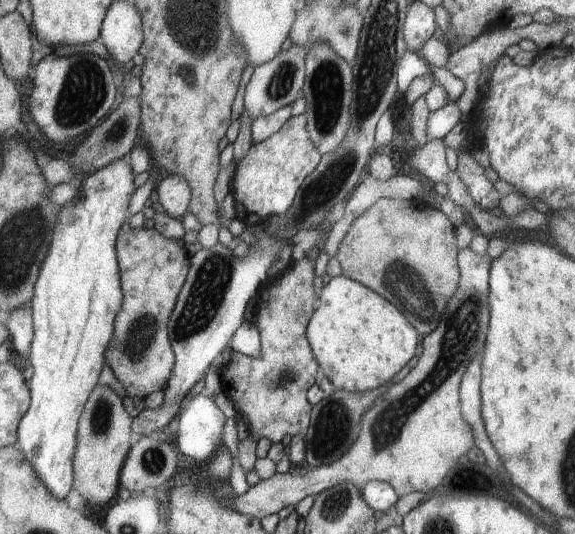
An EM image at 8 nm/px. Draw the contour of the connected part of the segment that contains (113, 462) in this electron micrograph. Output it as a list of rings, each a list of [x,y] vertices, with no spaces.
[[[97,384],[78,421],[77,447],[73,459],[72,487],[84,497],[88,511],[107,505],[117,495],[121,486],[120,471],[134,439],[132,417],[125,410],[121,396],[107,384]]]

